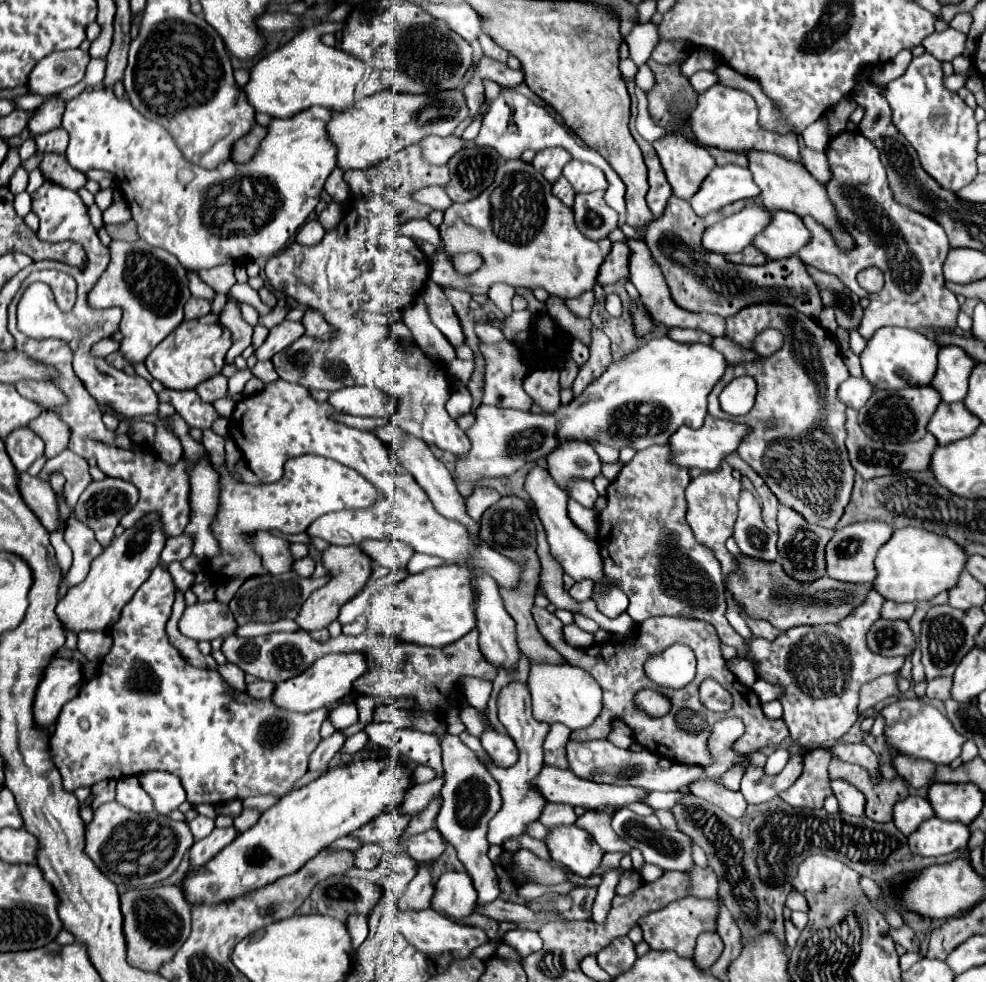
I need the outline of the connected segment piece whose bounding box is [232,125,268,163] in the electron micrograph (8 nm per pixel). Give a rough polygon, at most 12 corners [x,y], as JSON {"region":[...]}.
{"region":[[254,125],[236,143],[234,161],[248,163],[256,155],[266,127]]}

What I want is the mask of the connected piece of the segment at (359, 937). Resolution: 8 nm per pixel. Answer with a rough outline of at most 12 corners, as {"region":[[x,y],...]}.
{"region":[[350,917],[348,933],[352,949],[358,947],[368,935],[368,917]]}

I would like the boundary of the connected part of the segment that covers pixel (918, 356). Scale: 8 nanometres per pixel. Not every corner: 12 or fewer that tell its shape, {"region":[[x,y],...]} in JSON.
{"region":[[882,327],[860,355],[874,389],[928,385],[938,345]]}

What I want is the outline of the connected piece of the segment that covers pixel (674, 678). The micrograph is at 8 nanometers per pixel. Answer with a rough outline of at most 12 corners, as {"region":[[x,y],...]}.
{"region":[[686,645],[650,655],[646,675],[660,687],[682,689],[696,673]]}

